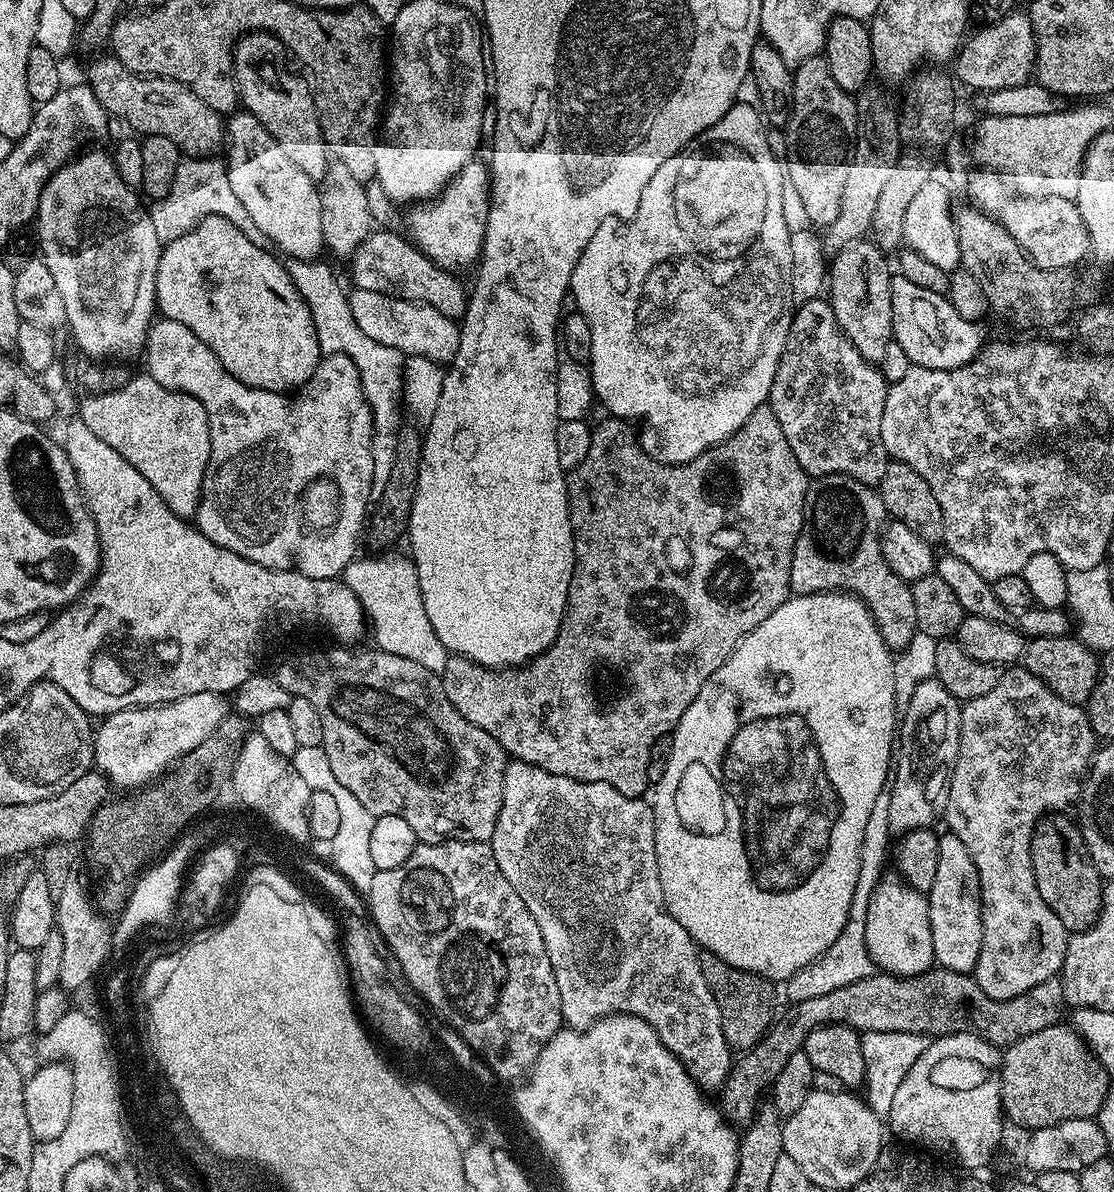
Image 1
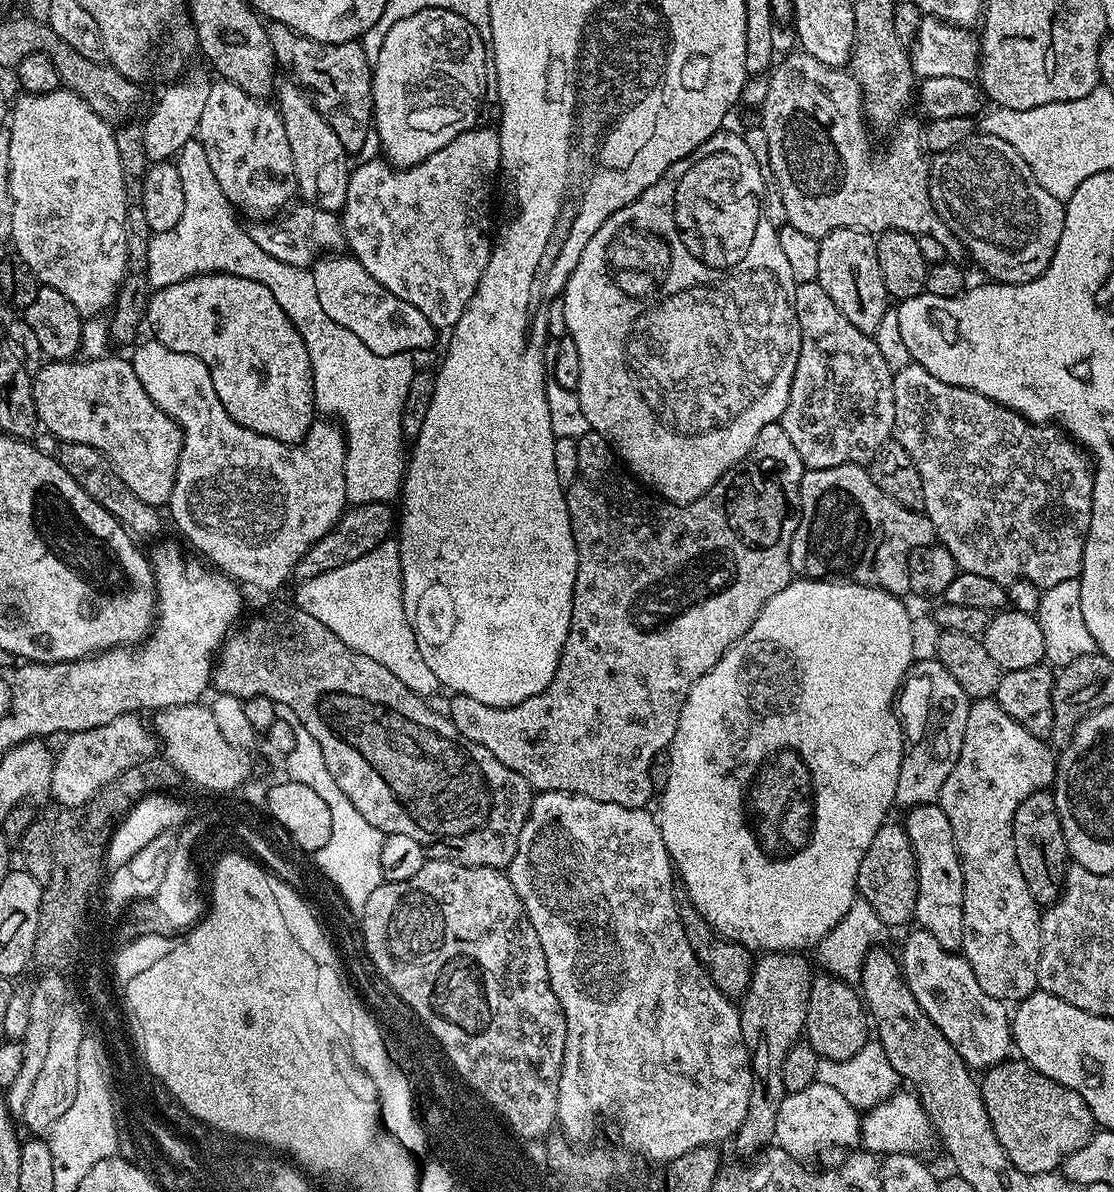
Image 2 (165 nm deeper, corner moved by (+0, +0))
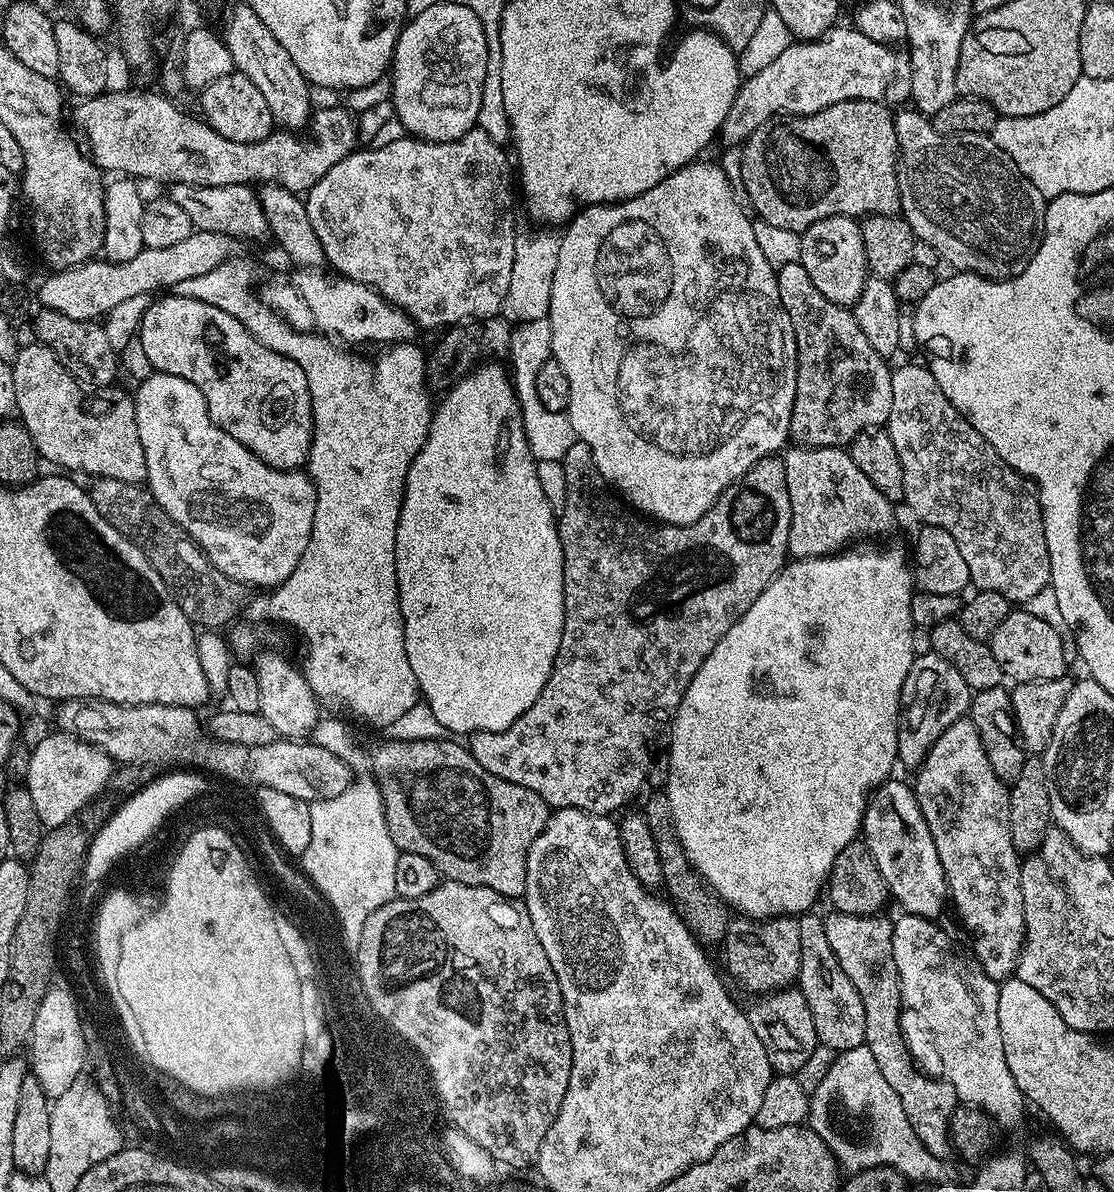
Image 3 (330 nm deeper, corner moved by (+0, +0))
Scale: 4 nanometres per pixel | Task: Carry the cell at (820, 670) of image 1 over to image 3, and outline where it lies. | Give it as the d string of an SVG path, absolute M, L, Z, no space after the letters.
M860 546L849 547L839 554L819 556L809 560L793 559L791 562L785 563L778 575L770 582L770 586L766 586L766 590L762 590L762 594L758 594L758 598L750 606L750 610L746 610L746 614L742 614L742 618L738 618L738 622L734 622L734 626L730 626L730 630L726 630L722 642L718 642L718 646L714 646L714 650L710 650L706 662L702 662L698 674L694 674L694 678L682 698L682 702L676 707L676 719L670 725L672 749L667 749L666 752L670 762L666 791L668 793L668 801L670 802L670 814L676 827L676 837L680 839L682 846L686 850L686 858L690 858L696 873L707 882L709 888L728 905L729 909L735 910L741 916L751 916L753 920L769 920L772 916L799 917L811 909L808 907L819 896L821 899L828 882L828 875L834 866L834 858L838 858L838 854L842 854L842 850L846 850L848 843L861 835L864 811L872 793L893 775L892 767L897 767L898 764L896 751L898 750L898 738L900 737L900 725L902 723L902 700L900 704L900 695L904 692L904 683L907 680L909 683L912 676L912 662L914 659L911 648L911 634L914 625L910 618L910 602L912 601L912 593L914 591L914 572L910 567L909 557L906 555L906 552L904 556L904 552L900 548L856 547Z

